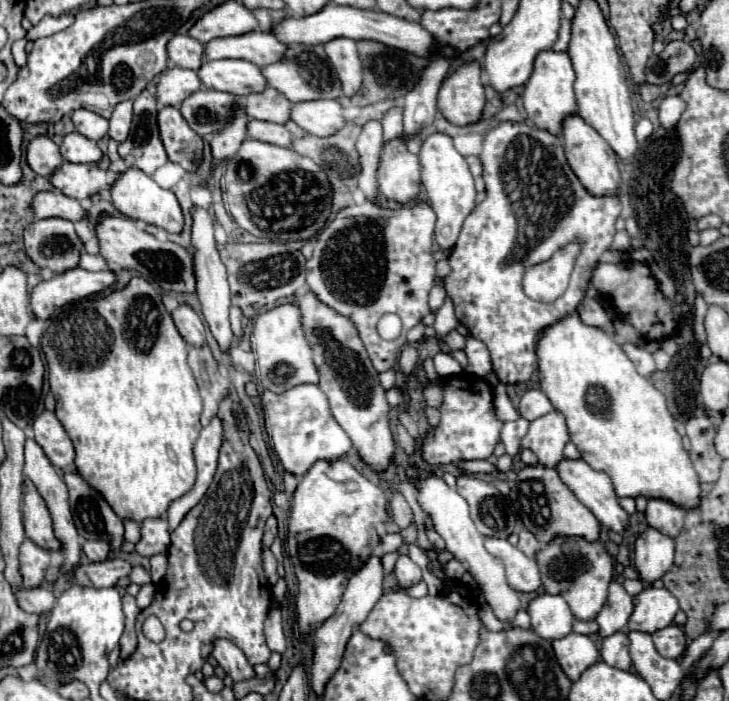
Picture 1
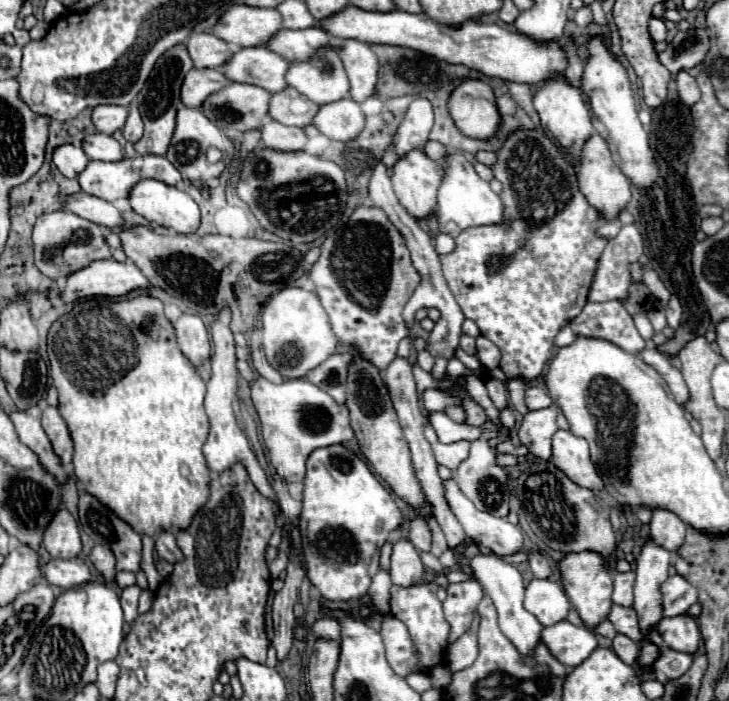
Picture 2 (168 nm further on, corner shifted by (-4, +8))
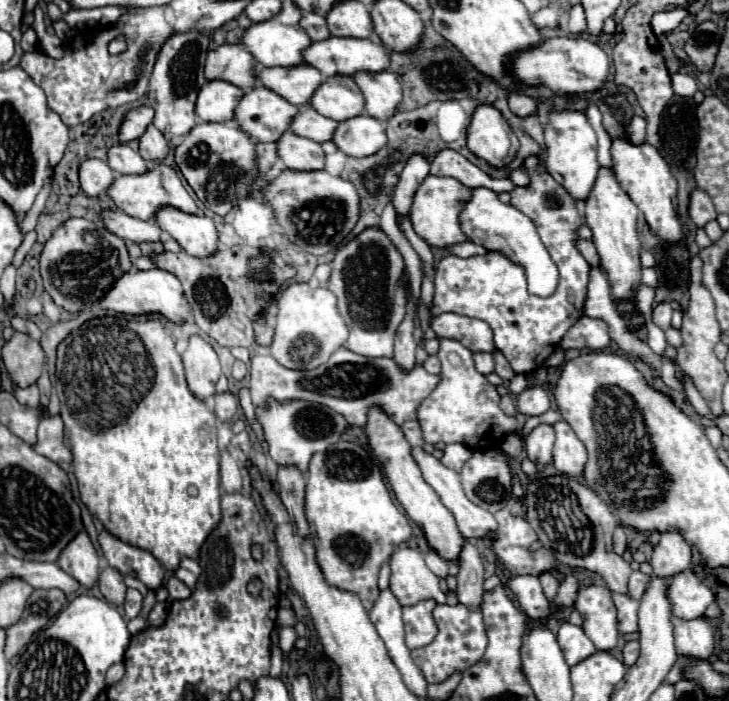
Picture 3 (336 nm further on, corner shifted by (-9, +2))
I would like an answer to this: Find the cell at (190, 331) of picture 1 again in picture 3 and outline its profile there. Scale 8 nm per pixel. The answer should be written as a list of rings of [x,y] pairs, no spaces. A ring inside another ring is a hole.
[[[198,334],[190,336],[182,360],[184,360],[184,370],[186,370],[186,380],[190,390],[202,400],[210,398],[216,392],[214,386],[220,376],[220,362],[210,342]]]

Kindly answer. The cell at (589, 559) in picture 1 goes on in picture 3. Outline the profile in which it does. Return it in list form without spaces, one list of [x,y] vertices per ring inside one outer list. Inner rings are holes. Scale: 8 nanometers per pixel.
[[[584,586],[578,590],[574,608],[584,618],[584,632],[598,650],[612,650],[618,642],[616,606],[606,586]]]

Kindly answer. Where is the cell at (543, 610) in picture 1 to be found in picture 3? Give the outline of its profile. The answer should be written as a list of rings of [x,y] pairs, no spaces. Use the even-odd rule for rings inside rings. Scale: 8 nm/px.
[[[514,576],[508,582],[508,588],[514,592],[522,612],[526,612],[530,618],[542,620],[550,616],[552,602],[542,592],[540,580],[536,576]]]

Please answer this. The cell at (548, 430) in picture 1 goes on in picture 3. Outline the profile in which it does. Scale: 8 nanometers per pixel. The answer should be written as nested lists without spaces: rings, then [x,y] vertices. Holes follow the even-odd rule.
[[[538,424],[526,436],[526,454],[536,464],[552,462],[552,446],[554,446],[554,428],[550,424]]]

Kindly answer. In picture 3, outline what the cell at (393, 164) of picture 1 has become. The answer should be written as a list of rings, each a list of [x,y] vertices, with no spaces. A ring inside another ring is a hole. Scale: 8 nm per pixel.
[[[428,174],[420,188],[414,194],[412,208],[410,208],[410,220],[414,224],[414,230],[418,236],[422,236],[430,246],[448,248],[458,242],[464,242],[466,236],[462,236],[462,230],[458,228],[458,212],[462,210],[462,204],[470,200],[470,188],[458,182],[456,178],[444,178],[444,176],[432,176]]]

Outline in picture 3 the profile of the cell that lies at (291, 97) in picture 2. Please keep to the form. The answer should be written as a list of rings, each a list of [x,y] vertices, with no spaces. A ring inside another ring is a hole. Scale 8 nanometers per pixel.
[[[304,104],[298,108],[298,114],[292,118],[290,130],[302,138],[310,138],[314,142],[326,142],[332,138],[336,122],[318,114],[312,106]]]

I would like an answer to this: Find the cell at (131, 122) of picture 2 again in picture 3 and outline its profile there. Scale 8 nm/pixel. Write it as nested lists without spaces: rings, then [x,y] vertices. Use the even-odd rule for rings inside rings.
[[[150,124],[146,128],[146,132],[138,138],[140,146],[138,146],[138,152],[144,160],[162,160],[166,154],[168,154],[168,142],[166,138]]]

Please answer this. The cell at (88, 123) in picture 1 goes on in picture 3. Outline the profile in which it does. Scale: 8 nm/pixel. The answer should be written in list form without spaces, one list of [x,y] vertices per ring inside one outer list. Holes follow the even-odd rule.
[[[150,106],[130,108],[124,114],[122,124],[118,126],[118,140],[124,144],[124,142],[140,138],[142,132],[146,130],[146,126],[152,122],[152,116],[154,116],[154,110]]]

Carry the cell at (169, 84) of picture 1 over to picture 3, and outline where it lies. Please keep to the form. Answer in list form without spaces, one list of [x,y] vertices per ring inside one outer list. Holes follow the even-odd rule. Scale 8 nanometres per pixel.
[[[210,80],[198,92],[196,116],[202,122],[232,120],[234,108],[242,96],[244,90],[234,84],[226,84],[224,80]]]

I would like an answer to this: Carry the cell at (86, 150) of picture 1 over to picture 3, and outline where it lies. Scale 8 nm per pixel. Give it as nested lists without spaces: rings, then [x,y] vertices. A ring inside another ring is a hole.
[[[118,144],[118,146],[112,146],[108,150],[108,160],[106,164],[118,172],[118,174],[142,174],[146,172],[146,164],[142,160],[142,156],[138,152],[134,152],[130,146],[126,144]]]

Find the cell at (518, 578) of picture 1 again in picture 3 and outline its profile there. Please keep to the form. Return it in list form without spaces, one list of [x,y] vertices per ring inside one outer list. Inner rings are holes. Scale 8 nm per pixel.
[[[412,448],[412,454],[414,454],[414,458],[416,458],[416,462],[418,462],[420,470],[422,470],[424,480],[436,490],[436,494],[438,494],[440,500],[442,500],[442,504],[454,514],[456,526],[458,526],[458,530],[462,532],[462,536],[464,536],[464,538],[490,540],[490,532],[496,532],[498,522],[496,522],[496,518],[494,518],[490,512],[486,512],[484,508],[478,508],[474,502],[470,502],[470,500],[466,498],[466,494],[464,494],[464,490],[462,490],[462,484],[460,484],[458,472],[446,468],[440,460],[436,460],[432,454],[424,452],[422,448]]]

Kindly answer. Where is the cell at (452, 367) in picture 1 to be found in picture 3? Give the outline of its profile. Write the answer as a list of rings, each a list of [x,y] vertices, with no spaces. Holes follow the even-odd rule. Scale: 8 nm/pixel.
[[[346,348],[334,352],[334,356],[330,356],[326,364],[310,372],[282,368],[268,354],[254,354],[250,368],[250,394],[254,406],[262,406],[270,396],[276,400],[312,400],[318,404],[326,404],[334,412],[342,414],[352,426],[366,424],[366,412],[372,404],[380,404],[398,426],[402,426],[406,420],[416,420],[416,410],[420,402],[438,384],[440,376],[428,374],[422,366],[416,366],[412,372],[402,372],[394,360],[364,358]]]

